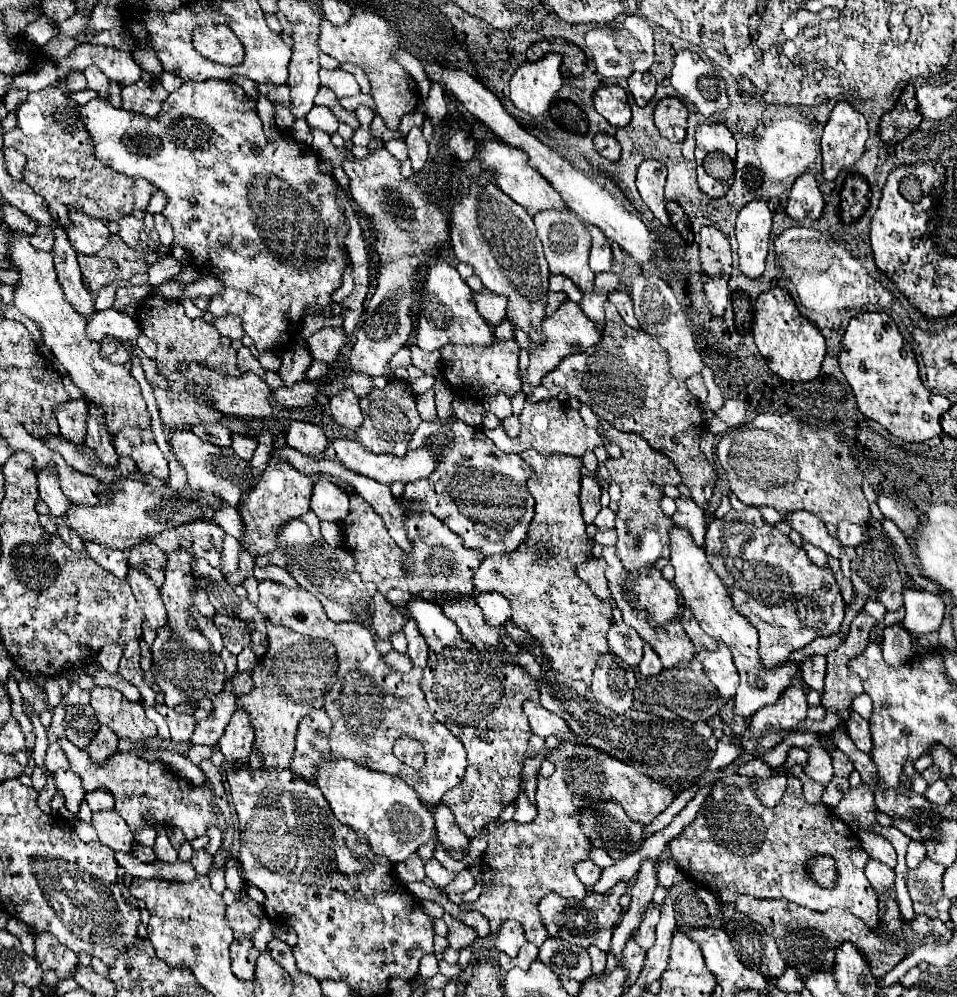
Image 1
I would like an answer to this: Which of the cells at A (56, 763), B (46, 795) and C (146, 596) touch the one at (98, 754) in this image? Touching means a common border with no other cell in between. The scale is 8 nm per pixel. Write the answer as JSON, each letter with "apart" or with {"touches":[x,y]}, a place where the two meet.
{"A":"apart","B":"apart","C":"apart"}

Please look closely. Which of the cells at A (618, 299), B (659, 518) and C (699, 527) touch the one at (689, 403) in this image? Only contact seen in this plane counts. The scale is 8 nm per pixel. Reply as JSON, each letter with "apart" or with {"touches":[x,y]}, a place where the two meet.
{"A":{"touches":[621,316]},"B":{"touches":[649,445]},"C":{"touches":[696,503]}}

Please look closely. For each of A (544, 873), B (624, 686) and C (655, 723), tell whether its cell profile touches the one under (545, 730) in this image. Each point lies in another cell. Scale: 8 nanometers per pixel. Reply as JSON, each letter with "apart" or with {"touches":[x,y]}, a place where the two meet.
{"A":{"touches":[570,742]},"B":"apart","C":{"touches":[557,715]}}

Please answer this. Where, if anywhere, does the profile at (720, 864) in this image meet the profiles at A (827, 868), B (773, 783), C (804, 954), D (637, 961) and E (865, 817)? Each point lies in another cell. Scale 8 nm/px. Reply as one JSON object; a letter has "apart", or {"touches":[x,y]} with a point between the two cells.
{"A":{"touches":[815,879]},"B":{"touches":[761,800]},"C":{"touches":[809,907]},"D":"apart","E":{"touches":[836,816]}}

